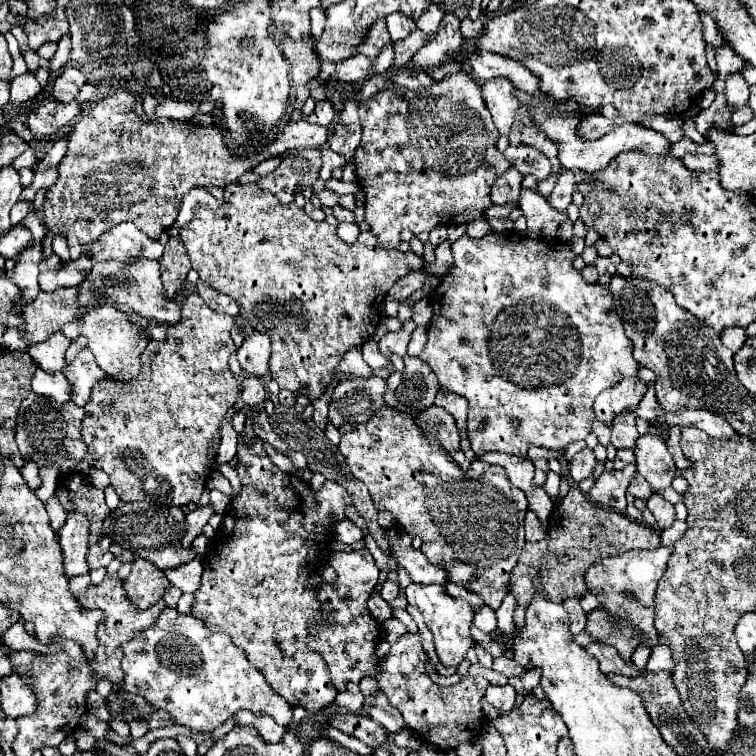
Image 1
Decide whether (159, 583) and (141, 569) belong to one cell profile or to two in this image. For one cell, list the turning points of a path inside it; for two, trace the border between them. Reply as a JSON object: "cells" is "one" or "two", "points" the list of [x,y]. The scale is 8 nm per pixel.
{"cells":"one","points":[[148,580]]}

